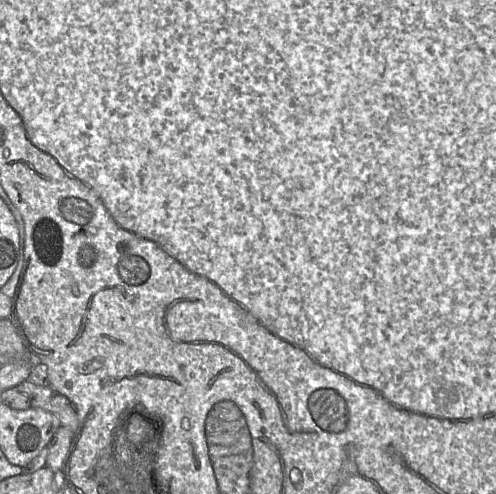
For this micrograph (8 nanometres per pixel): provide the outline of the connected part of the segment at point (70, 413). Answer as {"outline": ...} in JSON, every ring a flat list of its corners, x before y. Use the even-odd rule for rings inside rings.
{"outline":[[26,380,16,386,20,393,25,394,33,408,41,408,56,416,62,426,74,433,78,429,79,420,74,404,51,386,39,386]]}

